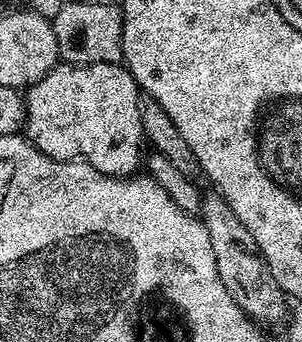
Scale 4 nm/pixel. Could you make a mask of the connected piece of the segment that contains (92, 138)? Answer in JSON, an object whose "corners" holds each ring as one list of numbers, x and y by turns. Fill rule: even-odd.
{"corners":[[59,63,44,79,25,90,24,100,25,136,44,155,57,161,81,159,109,177,128,177,139,172,144,161,140,121,144,97,125,64]]}

